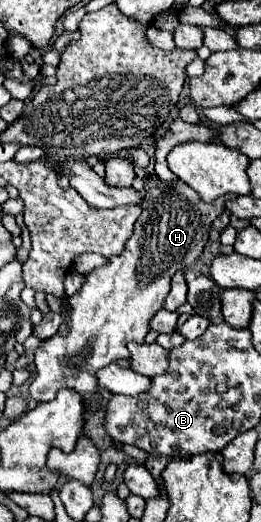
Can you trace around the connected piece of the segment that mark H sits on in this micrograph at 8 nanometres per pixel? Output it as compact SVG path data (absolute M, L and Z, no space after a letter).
M177 179L171 185L165 183L163 189L147 185L141 209L143 209L143 213L135 223L133 237L127 241L127 253L123 253L121 257L109 259L107 265L97 267L93 273L89 273L85 277L87 281L81 287L81 291L67 299L69 309L71 309L71 313L67 315L69 331L61 331L59 335L47 339L35 351L35 373L37 375L29 387L29 393L35 401L43 403L43 401L55 399L55 393L59 389L75 389L83 397L85 407L97 407L101 403L101 395L99 395L101 387L97 381L97 371L119 359L131 361L131 355L125 345L129 341L137 341L137 343L145 341L151 317L155 315L155 311L159 311L163 307L163 299L167 295L171 277L179 269L193 265L195 259L201 255L205 243L209 241L211 223L225 211L225 201L223 201L223 197L219 197L219 199L215 199L215 203L203 203L199 199L199 195L195 195L195 191L191 191L191 187L187 187L183 181Z

